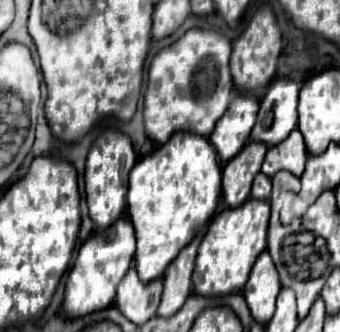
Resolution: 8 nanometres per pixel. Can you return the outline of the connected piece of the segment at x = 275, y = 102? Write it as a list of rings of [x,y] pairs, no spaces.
[[[276,79],[260,101],[258,123],[250,135],[252,141],[268,147],[282,143],[298,123],[298,85],[292,79]]]

